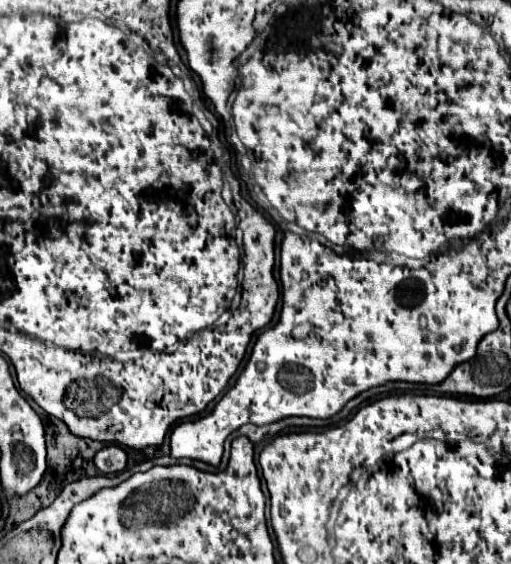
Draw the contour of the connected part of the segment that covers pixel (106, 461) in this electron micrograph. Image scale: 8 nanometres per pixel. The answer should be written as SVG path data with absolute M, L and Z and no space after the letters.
M107 444L105 448L101 448L95 454L93 462L103 474L115 474L115 472L121 472L125 468L127 452L119 444Z

